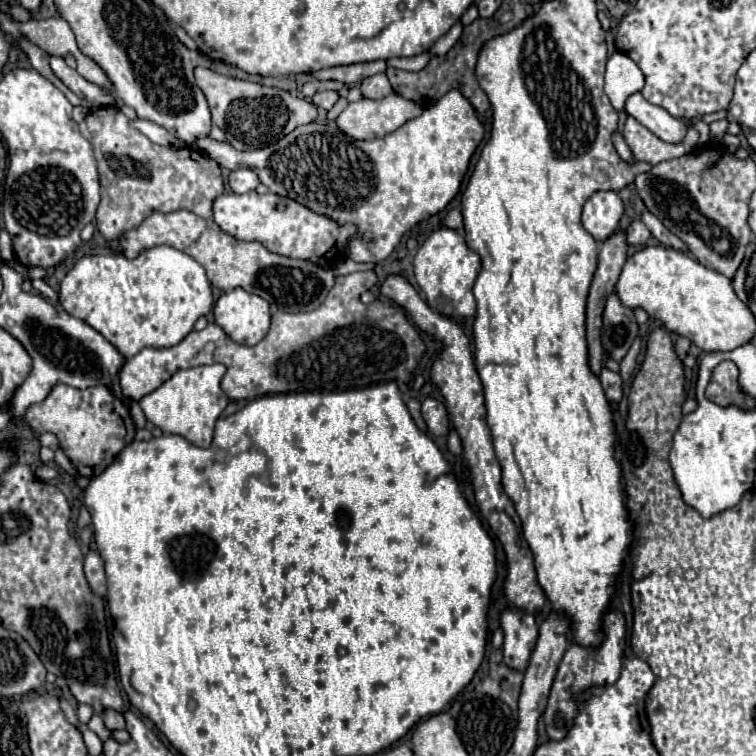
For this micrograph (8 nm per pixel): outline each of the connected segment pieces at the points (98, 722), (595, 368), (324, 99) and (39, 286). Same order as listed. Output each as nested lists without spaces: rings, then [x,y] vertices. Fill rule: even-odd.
[[[92,716],[92,720],[88,722],[88,728],[92,730],[92,732],[96,732],[102,740],[108,740],[110,738],[110,730],[104,726],[104,722],[102,722],[102,718],[100,716]]]
[[[616,230],[610,238],[606,238],[600,244],[600,256],[598,256],[598,268],[594,272],[594,280],[590,286],[590,294],[588,294],[588,304],[586,304],[586,340],[588,340],[588,358],[590,358],[590,370],[592,374],[600,376],[600,370],[604,366],[604,350],[600,344],[600,326],[602,326],[602,310],[604,310],[604,302],[606,296],[614,292],[614,284],[620,276],[620,270],[624,266],[628,258],[628,242],[626,242],[626,232],[624,230]]]
[[[316,92],[312,96],[312,102],[324,110],[330,110],[334,106],[334,102],[338,100],[338,92]]]
[[[43,279],[31,280],[33,288],[40,292],[44,297],[58,301],[58,293],[48,285]]]

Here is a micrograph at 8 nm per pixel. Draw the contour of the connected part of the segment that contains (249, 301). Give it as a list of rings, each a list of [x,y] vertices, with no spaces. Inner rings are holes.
[[[242,288],[224,292],[214,304],[216,324],[238,344],[258,344],[270,328],[270,306]]]

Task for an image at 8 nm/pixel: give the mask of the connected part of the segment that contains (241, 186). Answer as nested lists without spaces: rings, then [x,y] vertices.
[[[240,168],[240,170],[230,172],[228,184],[230,184],[232,192],[244,194],[244,192],[256,190],[256,186],[258,186],[260,182],[258,182],[258,176],[254,174],[254,170],[250,170],[250,168]]]

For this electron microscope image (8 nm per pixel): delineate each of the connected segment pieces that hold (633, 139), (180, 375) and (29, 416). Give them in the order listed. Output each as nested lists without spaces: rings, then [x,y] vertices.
[[[628,116],[622,134],[624,134],[626,144],[632,150],[634,160],[642,160],[642,162],[648,162],[648,164],[658,164],[658,162],[664,162],[664,160],[684,156],[686,154],[686,144],[690,146],[690,144],[698,142],[698,132],[694,128],[690,128],[686,138],[678,144],[662,142],[662,138],[654,136],[648,128],[644,128],[632,116]]]
[[[208,364],[178,370],[170,380],[166,380],[154,392],[146,394],[138,404],[144,410],[146,420],[158,426],[164,434],[178,434],[200,448],[208,448],[212,442],[214,424],[228,404],[228,396],[220,388],[224,372],[224,364]]]
[[[58,384],[40,404],[34,404],[26,410],[26,420],[30,428],[40,434],[56,434],[64,454],[78,468],[78,474],[86,478],[102,474],[114,462],[114,458],[134,440],[136,432],[128,408],[112,394],[108,386],[78,390],[66,384]]]

